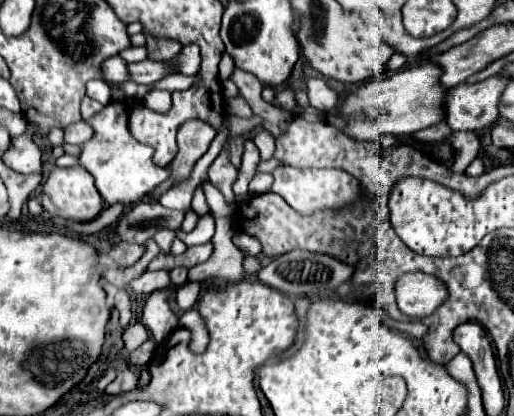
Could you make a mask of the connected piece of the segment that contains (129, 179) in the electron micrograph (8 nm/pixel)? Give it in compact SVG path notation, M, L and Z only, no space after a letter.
M110 101L102 111L86 119L86 123L94 129L94 135L82 145L80 165L94 177L96 189L108 205L122 203L130 207L168 179L168 169L160 169L152 163L152 147L132 139L128 131L128 107L124 103Z

